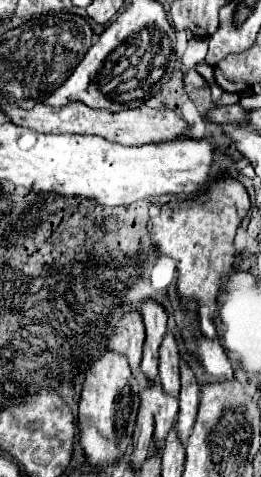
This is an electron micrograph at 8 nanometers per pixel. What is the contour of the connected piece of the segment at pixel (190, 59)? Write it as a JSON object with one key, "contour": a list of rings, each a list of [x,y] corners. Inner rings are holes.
{"contour":[[[195,37],[188,41],[187,48],[181,57],[181,72],[184,74],[189,69],[194,69],[197,64],[205,60],[209,44],[207,38]]]}

